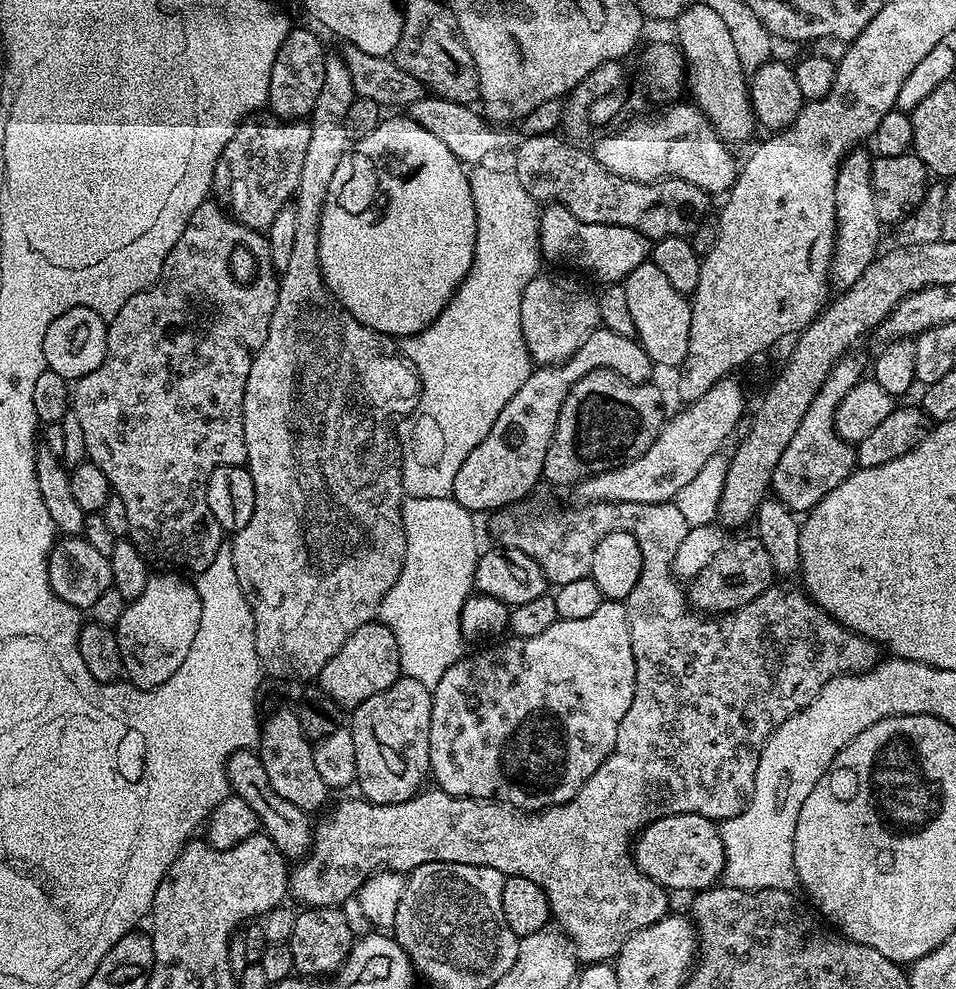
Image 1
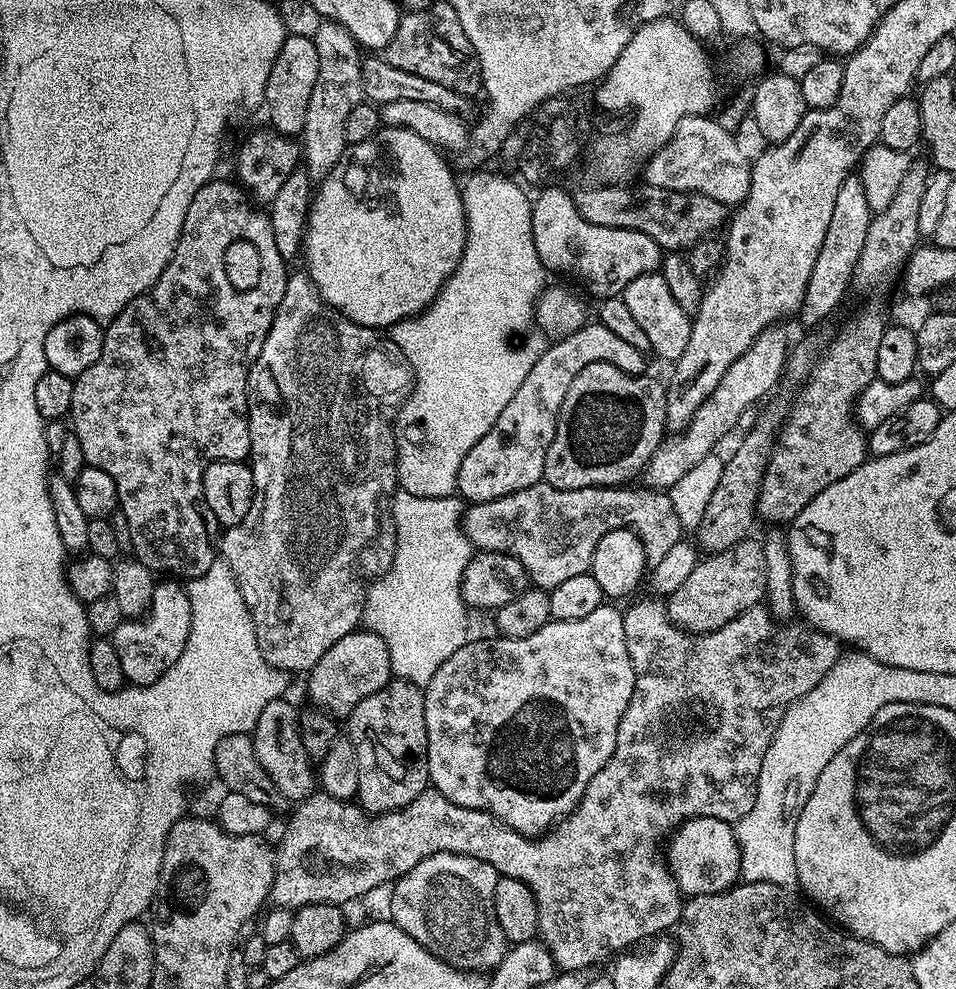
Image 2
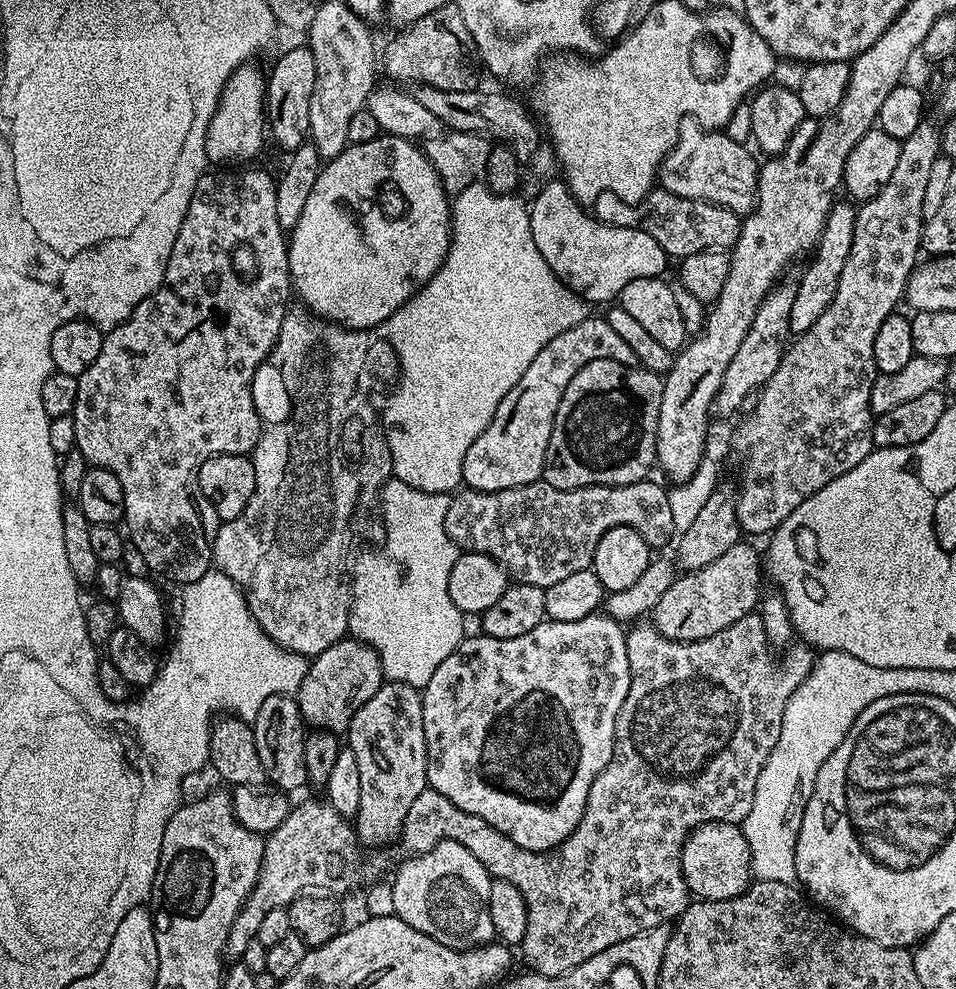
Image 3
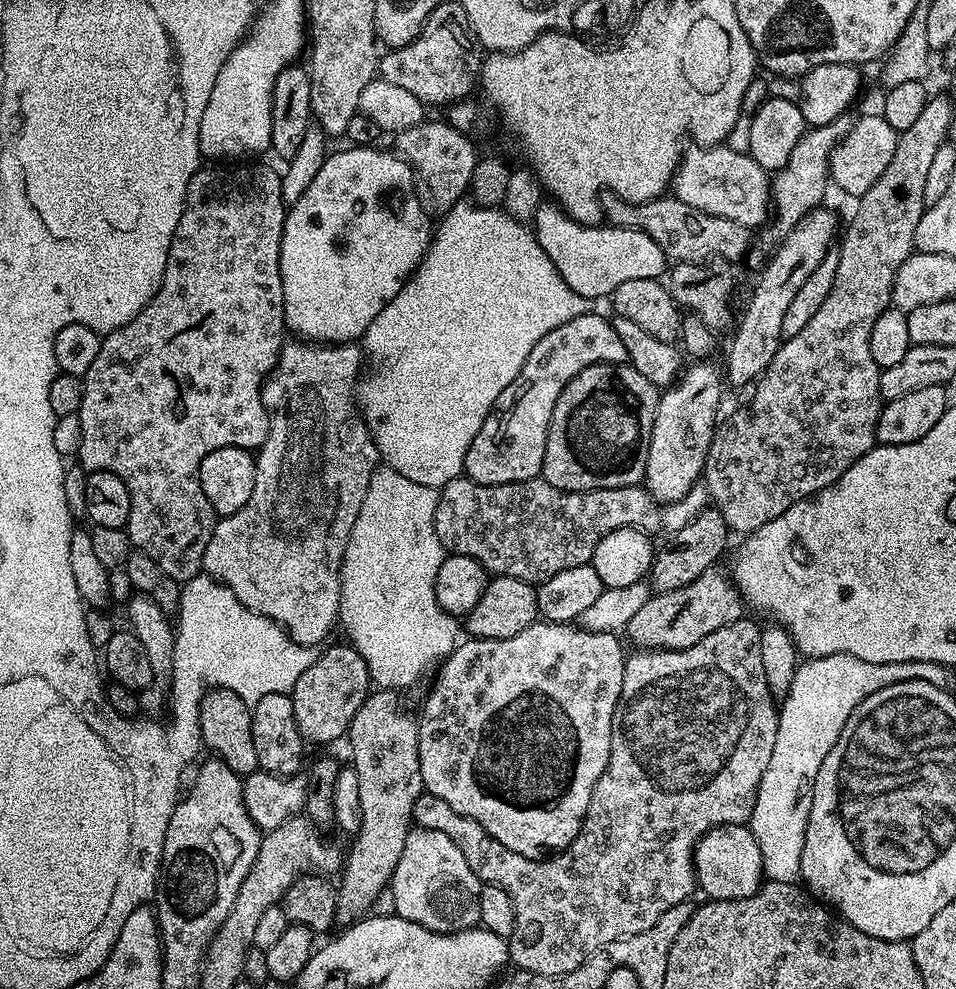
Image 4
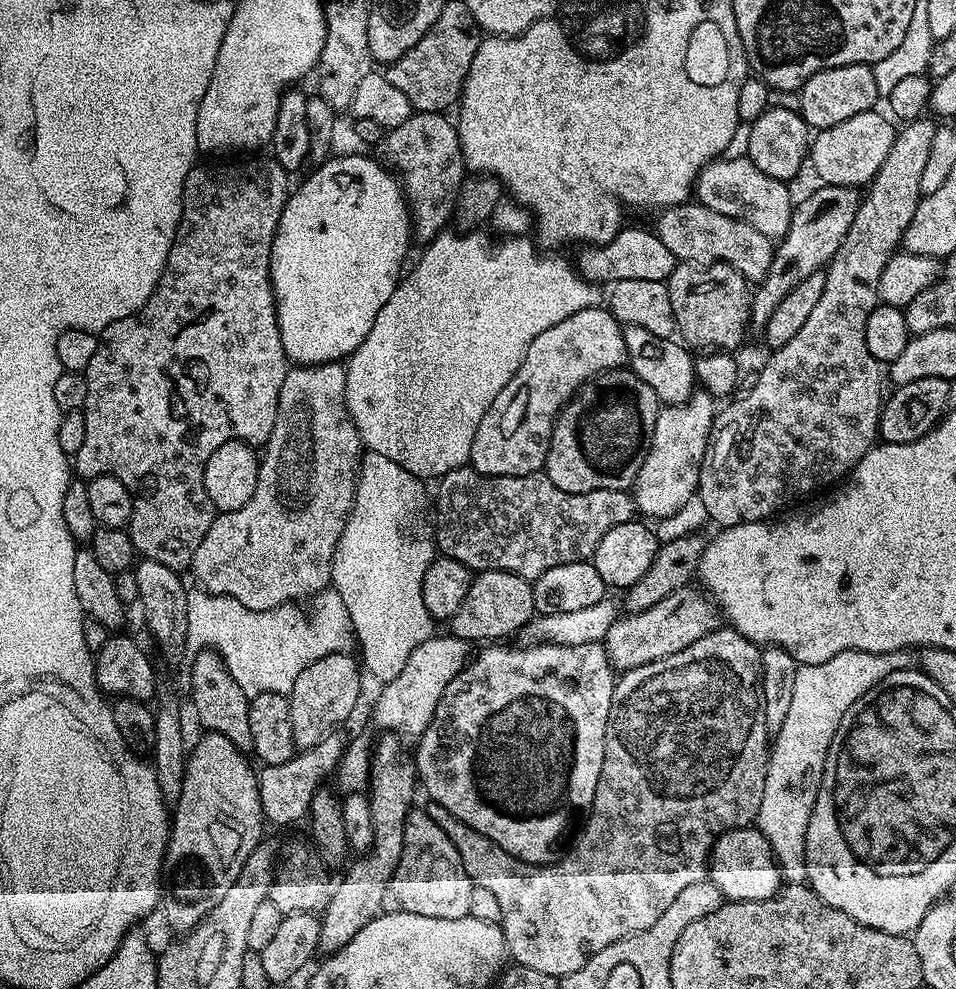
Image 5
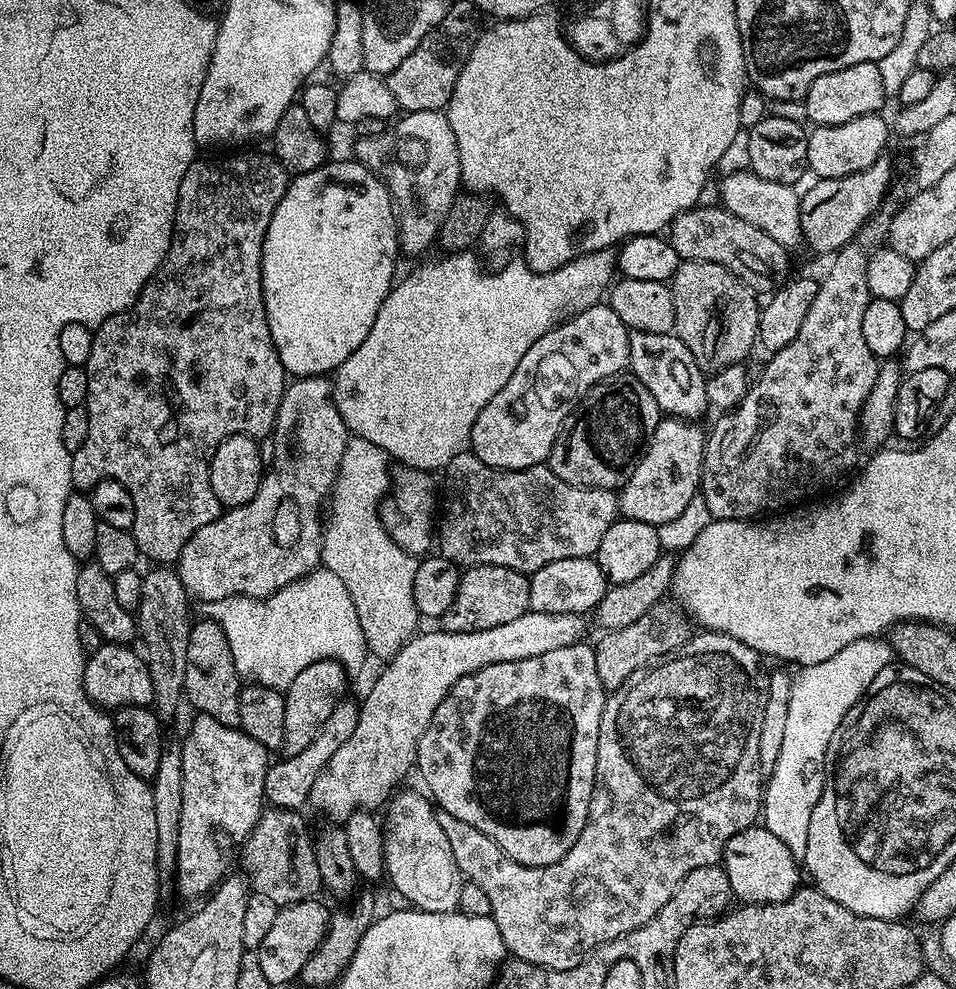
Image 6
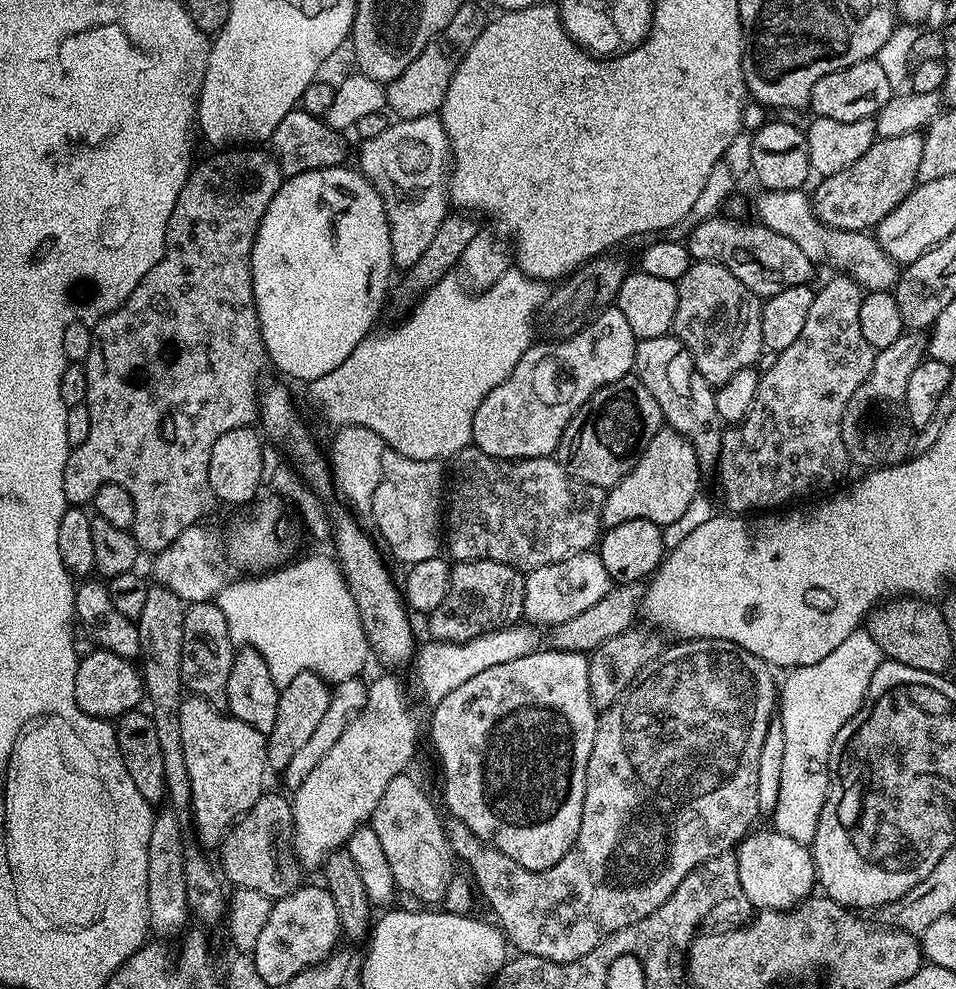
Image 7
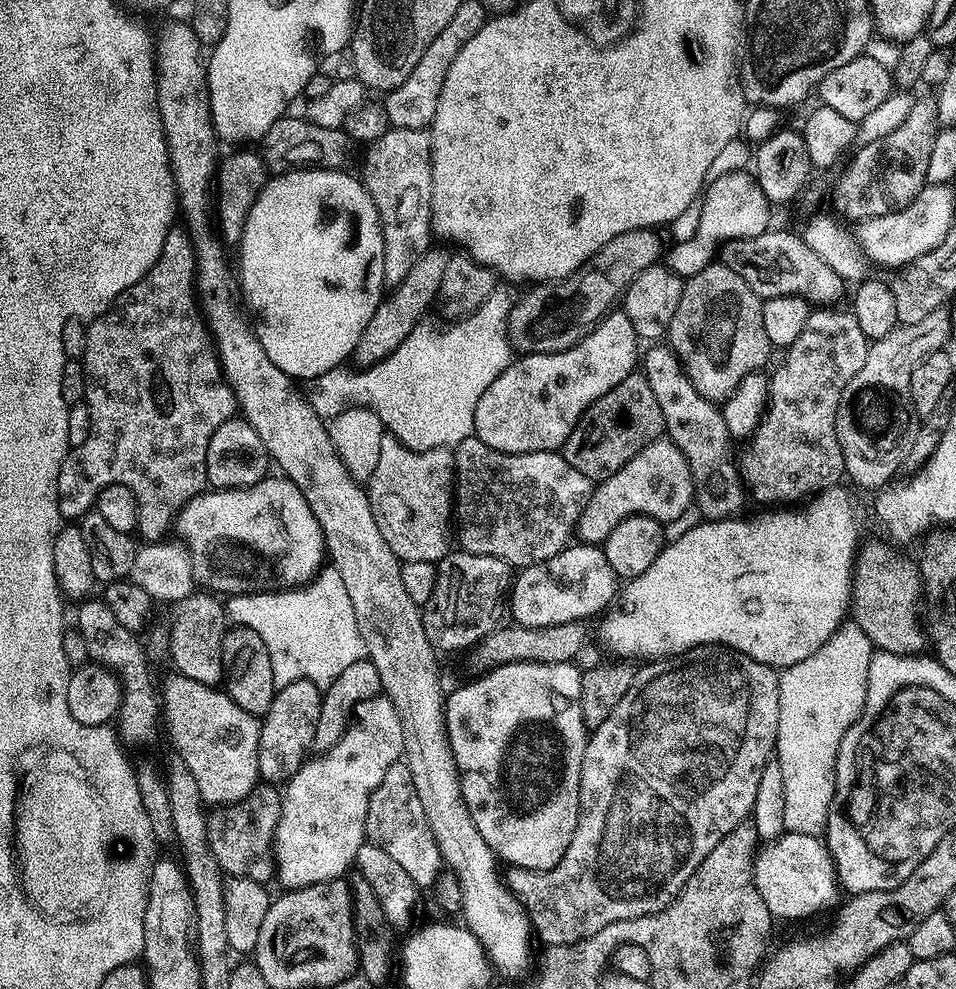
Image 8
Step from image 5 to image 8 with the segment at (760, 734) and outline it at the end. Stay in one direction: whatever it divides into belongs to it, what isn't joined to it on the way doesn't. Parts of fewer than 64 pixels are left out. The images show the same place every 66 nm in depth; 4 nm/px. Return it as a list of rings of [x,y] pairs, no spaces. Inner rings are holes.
[[[700,644],[690,648],[679,656],[669,656],[659,668],[659,663],[648,664],[632,681],[630,690],[610,710],[610,718],[597,728],[591,729],[586,746],[586,754],[582,758],[582,778],[580,779],[580,817],[574,830],[574,838],[570,838],[570,846],[566,846],[566,854],[562,854],[562,862],[549,872],[535,872],[525,868],[509,867],[506,872],[506,887],[519,901],[528,915],[528,923],[537,941],[541,945],[577,944],[598,934],[602,926],[610,926],[610,922],[622,922],[622,918],[638,918],[646,914],[660,912],[680,892],[681,886],[698,870],[702,858],[734,830],[734,826],[745,823],[751,817],[754,798],[758,795],[758,782],[762,778],[762,766],[766,766],[776,747],[776,735],[780,725],[780,677],[777,669],[759,664],[754,658],[727,648],[725,644]]]

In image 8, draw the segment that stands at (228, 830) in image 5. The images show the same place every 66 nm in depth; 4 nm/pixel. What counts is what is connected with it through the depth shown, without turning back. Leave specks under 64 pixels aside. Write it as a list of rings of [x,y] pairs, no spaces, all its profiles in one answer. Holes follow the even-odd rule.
[[[179,674],[172,676],[162,690],[166,728],[168,724],[172,746],[194,774],[205,805],[231,806],[245,800],[260,780],[260,720],[235,704],[227,691],[211,684],[194,682],[194,678]]]

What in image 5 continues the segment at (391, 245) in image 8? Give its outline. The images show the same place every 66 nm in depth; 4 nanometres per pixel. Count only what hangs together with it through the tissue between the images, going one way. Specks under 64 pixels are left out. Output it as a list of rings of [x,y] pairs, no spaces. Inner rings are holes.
[[[416,112],[402,126],[389,128],[378,145],[379,159],[398,177],[412,217],[412,235],[430,242],[449,227],[466,177],[456,125],[438,112]]]

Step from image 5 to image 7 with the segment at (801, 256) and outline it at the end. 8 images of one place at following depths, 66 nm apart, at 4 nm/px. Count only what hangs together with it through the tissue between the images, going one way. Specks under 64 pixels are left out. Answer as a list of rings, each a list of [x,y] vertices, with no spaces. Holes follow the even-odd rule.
[[[907,132],[904,136],[882,136],[876,139],[846,170],[823,177],[816,193],[811,193],[812,213],[827,228],[837,228],[846,232],[868,232],[890,214],[906,199],[916,187],[922,173],[922,146],[924,137],[920,132]]]

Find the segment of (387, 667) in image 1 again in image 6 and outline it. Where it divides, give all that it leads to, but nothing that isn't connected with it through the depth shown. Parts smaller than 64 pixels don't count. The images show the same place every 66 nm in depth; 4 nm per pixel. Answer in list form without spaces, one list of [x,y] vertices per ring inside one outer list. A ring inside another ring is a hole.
[[[319,660],[306,666],[306,670],[302,670],[302,674],[298,674],[294,682],[290,682],[290,686],[284,692],[286,719],[282,733],[282,746],[279,749],[284,756],[302,754],[302,750],[306,750],[310,742],[314,742],[314,734],[318,734],[322,722],[326,722],[334,706],[345,699],[344,683],[347,680],[350,680],[349,673],[344,671],[340,661]]]

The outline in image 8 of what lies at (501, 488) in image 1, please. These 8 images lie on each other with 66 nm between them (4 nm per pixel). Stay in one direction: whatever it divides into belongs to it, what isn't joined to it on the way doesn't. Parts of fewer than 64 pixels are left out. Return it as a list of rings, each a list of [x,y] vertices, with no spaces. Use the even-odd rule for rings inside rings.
[[[613,310],[565,352],[521,355],[478,398],[472,431],[496,451],[522,454],[563,449],[588,407],[637,371],[641,348],[634,322],[623,310]]]

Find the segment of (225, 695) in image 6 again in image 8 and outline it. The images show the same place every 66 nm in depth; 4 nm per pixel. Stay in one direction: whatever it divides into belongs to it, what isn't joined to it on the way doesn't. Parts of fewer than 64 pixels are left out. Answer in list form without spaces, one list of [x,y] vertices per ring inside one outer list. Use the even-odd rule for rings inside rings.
[[[197,590],[192,595],[182,598],[175,605],[176,613],[172,616],[167,645],[167,653],[170,656],[172,654],[172,664],[179,675],[213,686],[224,680],[222,648],[224,634],[230,627],[225,605],[221,601],[219,604],[215,599],[219,600],[204,590]]]

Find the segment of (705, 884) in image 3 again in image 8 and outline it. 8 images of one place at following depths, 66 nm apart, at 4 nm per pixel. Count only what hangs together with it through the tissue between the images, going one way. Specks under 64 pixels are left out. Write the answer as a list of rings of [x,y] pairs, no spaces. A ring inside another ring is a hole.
[[[785,831],[784,835],[777,836],[771,842],[765,843],[754,857],[752,883],[755,884],[758,894],[762,896],[762,902],[766,902],[766,910],[770,910],[770,914],[777,921],[804,920],[807,916],[812,916],[815,912],[830,907],[832,903],[834,903],[833,905],[837,903],[836,868],[832,862],[832,856],[828,853],[825,841],[815,836]]]

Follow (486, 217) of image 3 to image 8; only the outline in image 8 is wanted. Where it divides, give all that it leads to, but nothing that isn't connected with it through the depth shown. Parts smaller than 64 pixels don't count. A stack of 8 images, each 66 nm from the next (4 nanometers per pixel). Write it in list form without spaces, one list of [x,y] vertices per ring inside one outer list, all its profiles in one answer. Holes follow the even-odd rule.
[[[497,290],[486,298],[486,302],[482,302],[482,306],[453,319],[456,321],[445,328],[427,322],[419,323],[396,350],[377,364],[357,367],[357,372],[349,366],[332,368],[326,374],[307,381],[306,395],[310,406],[325,418],[337,416],[348,409],[368,409],[384,424],[385,433],[410,451],[455,449],[463,439],[473,435],[478,398],[486,394],[486,386],[490,386],[490,382],[494,382],[494,378],[498,378],[498,374],[502,374],[502,370],[506,370],[514,359],[514,349],[508,338],[508,316],[512,313],[513,303],[513,297]]]

